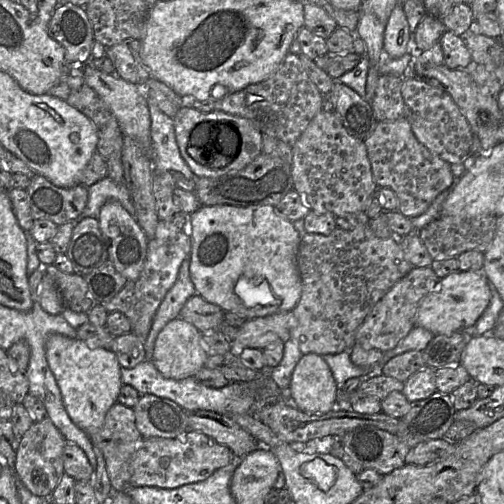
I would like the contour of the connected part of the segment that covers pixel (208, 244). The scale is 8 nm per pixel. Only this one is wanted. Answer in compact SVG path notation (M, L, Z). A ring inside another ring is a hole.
M213 205L202 206L192 215L192 235L191 235L191 264L190 276L196 288L197 294L202 296L208 302L218 305L225 312L233 312L246 320L257 317L265 317L276 312L293 311L300 301L302 295L302 279L298 268L298 250L301 242L299 232L295 229L292 221L288 220L280 214L276 207L272 205L262 206L229 206L229 205ZM240 278L249 279L249 285L244 284L240 289L239 296L235 293L235 286Z

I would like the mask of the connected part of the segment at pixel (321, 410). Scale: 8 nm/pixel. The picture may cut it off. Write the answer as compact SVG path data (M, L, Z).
M302 355L292 373L288 395L284 395L283 400L308 414L325 414L334 410L337 386L322 356Z

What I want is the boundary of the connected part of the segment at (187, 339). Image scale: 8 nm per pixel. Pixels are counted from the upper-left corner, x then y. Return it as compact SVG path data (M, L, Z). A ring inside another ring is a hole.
M178 317L159 333L151 361L164 377L181 380L194 377L207 358L202 332Z

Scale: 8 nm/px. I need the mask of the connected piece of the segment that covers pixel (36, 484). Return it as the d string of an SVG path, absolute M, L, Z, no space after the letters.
M48 417L34 422L19 438L15 472L25 487L34 495L51 497L57 483L65 473L62 459L65 441L63 435Z

